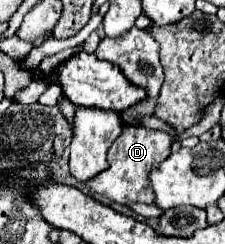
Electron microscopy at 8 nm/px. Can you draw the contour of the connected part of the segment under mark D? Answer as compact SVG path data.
M124 127L120 137L108 149L108 169L86 181L88 189L104 195L110 201L132 205L132 203L152 203L154 191L150 185L152 169L170 155L172 137L164 131L154 131L146 127Z

